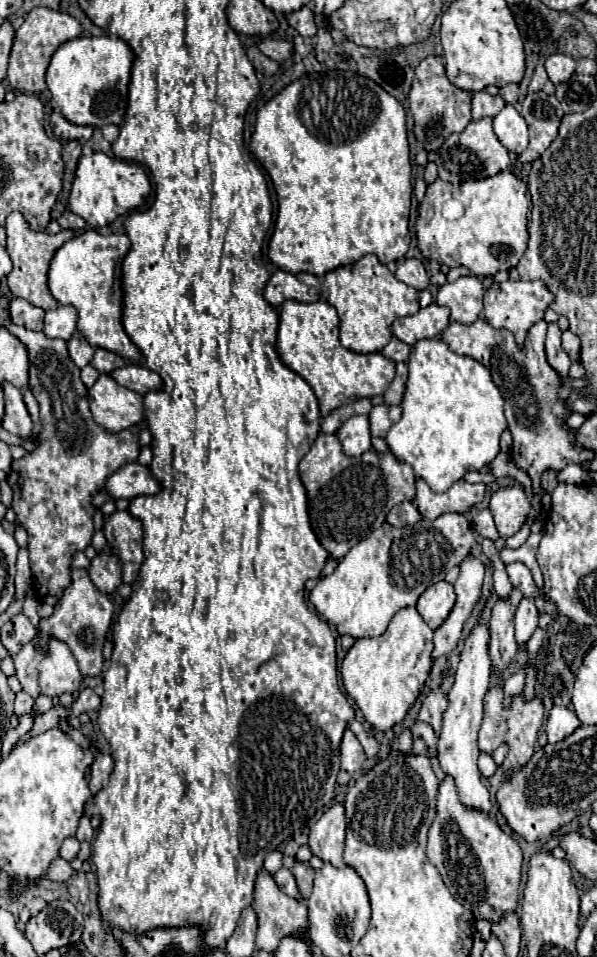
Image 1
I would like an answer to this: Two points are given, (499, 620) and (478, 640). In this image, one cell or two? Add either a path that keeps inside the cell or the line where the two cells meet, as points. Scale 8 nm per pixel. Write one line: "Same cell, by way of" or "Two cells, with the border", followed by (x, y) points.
Two cells, with the border (493, 675), (491, 672), (491, 661), (489, 660), (488, 653), (488, 623), (492, 612), (492, 607), (496, 604), (496, 601), (499, 600)

